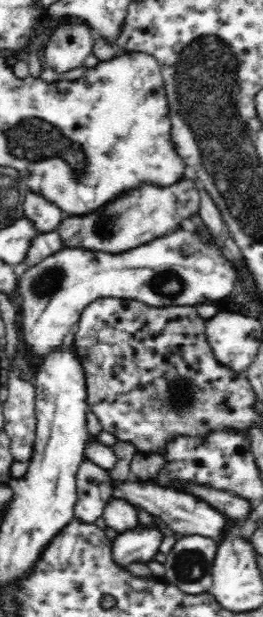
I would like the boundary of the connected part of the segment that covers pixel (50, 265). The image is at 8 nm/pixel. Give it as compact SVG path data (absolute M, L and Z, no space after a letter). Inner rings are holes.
M203 229L203 231L173 231L167 237L155 238L133 249L109 253L104 251L89 250L88 248L63 248L61 251L38 260L21 275L19 283L16 283L19 295L23 299L21 313L19 313L19 325L21 325L21 337L27 345L27 353L31 357L45 357L49 355L55 346L63 345L74 333L76 323L82 309L94 300L103 296L112 296L117 299L135 299L151 307L169 306L197 306L206 301L223 301L228 299L237 287L237 275L243 275L247 271L247 263L235 267L233 261L223 257L221 245L215 243L215 237ZM181 233L185 233L185 241L181 243Z

